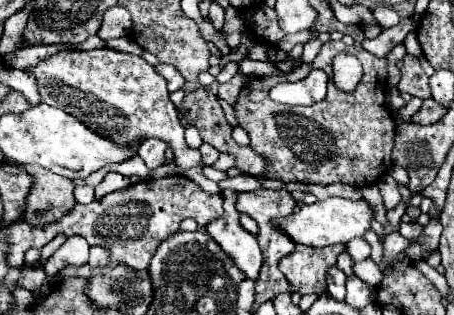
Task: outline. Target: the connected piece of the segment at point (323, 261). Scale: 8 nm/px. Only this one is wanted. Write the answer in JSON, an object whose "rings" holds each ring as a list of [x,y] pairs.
{"rings":[[[297,246],[279,262],[279,270],[287,276],[293,286],[293,292],[301,294],[323,294],[325,292],[325,274],[331,266],[337,264],[337,256],[345,246],[325,246],[325,248],[307,248]]]}

